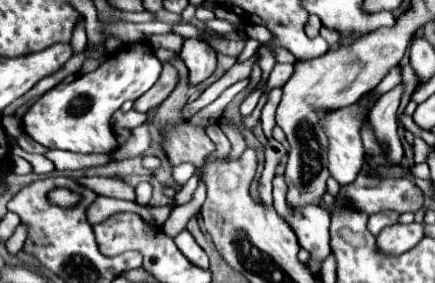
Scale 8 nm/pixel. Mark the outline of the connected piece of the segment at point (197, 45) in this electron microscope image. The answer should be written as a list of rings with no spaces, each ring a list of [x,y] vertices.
[[[186,39],[180,59],[188,67],[188,85],[196,87],[206,81],[216,69],[216,51],[202,39]]]

